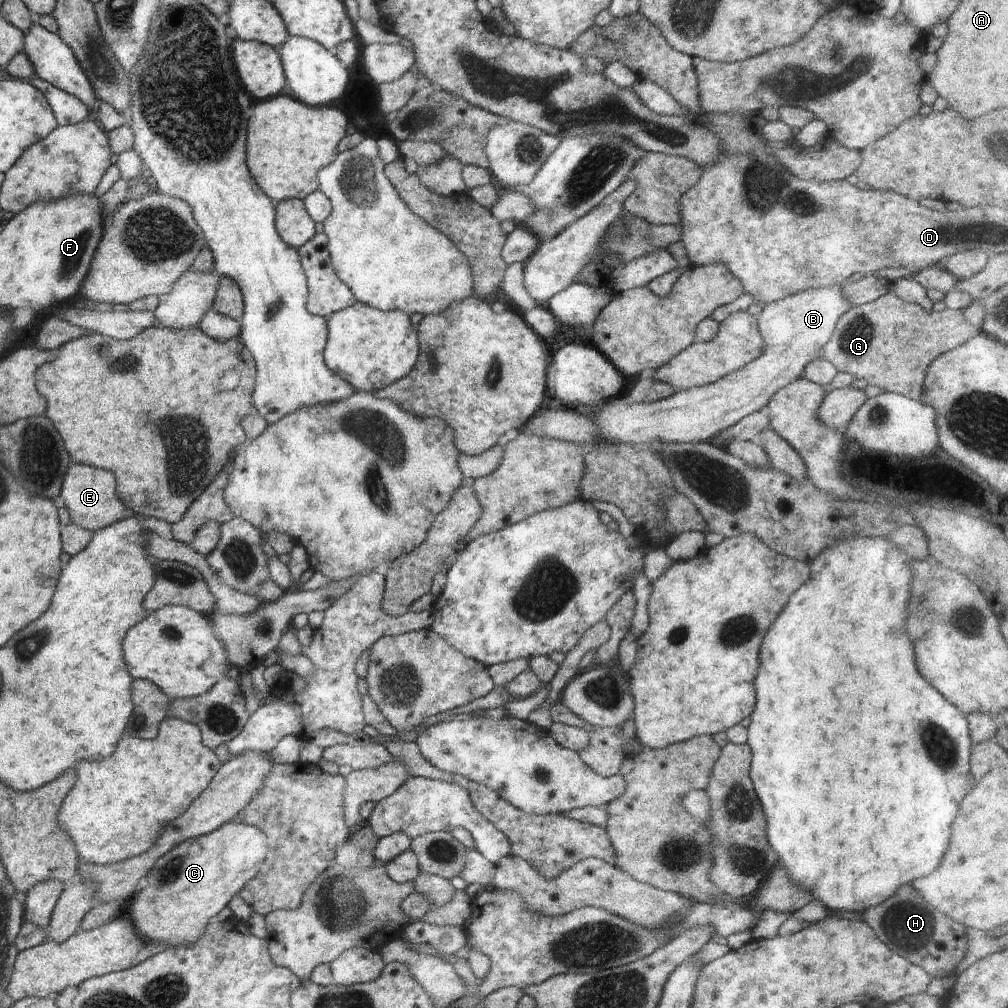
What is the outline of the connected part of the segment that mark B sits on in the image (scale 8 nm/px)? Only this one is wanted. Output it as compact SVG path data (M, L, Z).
M838 285L812 287L782 300L765 303L757 316L757 325L765 342L763 353L758 358L749 362L746 367L731 372L720 380L715 380L712 384L678 390L674 395L661 401L630 403L629 401L624 402L620 398L608 400L607 405L604 408L600 406L601 409L592 419L599 428L601 442L610 442L618 446L630 443L637 448L649 449L652 444L659 444L660 441L665 443L672 441L680 443L714 442L714 438L718 437L720 432L736 424L745 416L766 407L775 392L802 377L807 364L812 359L822 357L823 346L831 339L839 318L848 308L850 308L850 302L845 296L842 296L841 288Z

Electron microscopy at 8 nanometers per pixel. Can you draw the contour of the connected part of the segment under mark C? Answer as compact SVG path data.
M228 821L207 835L177 844L159 858L154 870L147 876L146 884L133 898L131 920L135 930L149 942L166 942L170 947L199 939L208 921L216 917L232 897L256 876L264 862L266 846L267 836L258 827L236 821Z

